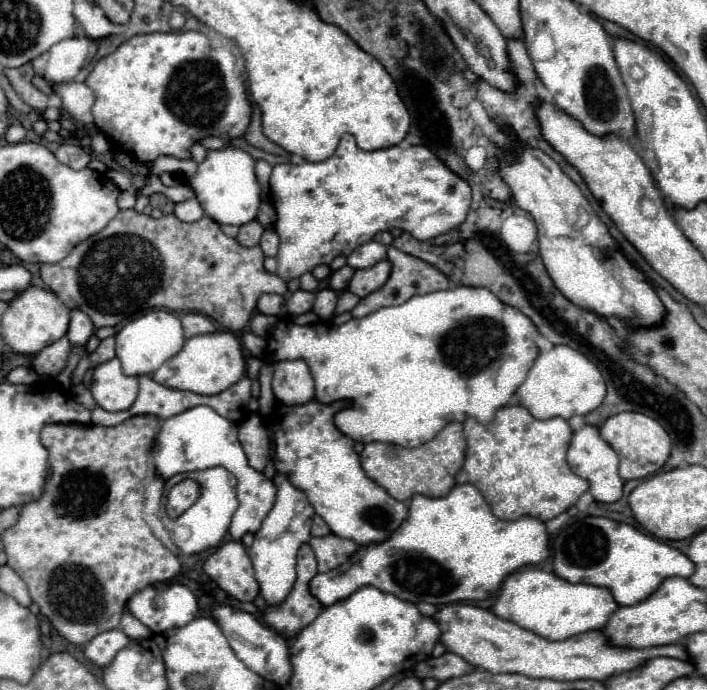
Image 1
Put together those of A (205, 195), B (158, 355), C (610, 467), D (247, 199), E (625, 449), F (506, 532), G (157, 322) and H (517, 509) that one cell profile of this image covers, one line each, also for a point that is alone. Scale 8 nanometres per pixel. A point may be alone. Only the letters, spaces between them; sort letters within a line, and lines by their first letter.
A D
B G
C
E
F
H

